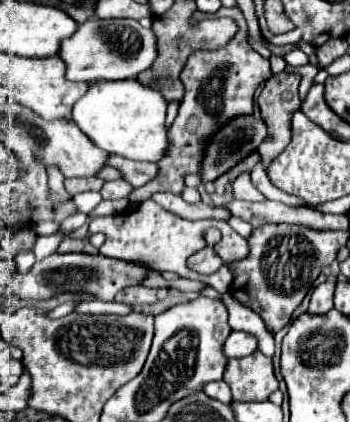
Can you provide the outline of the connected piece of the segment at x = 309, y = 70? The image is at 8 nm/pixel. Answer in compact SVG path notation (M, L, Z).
M287 65L285 70L288 73L297 73L303 77L303 79L301 79L301 95L307 95L307 87L313 85L313 77L315 77L317 71L319 71L315 65L303 65L300 67Z

